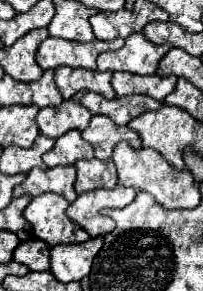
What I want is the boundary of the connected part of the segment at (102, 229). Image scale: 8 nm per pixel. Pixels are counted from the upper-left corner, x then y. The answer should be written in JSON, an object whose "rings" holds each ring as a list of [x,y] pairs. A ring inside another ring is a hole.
{"rings":[[[113,187],[113,189],[97,189],[81,193],[69,207],[67,217],[71,221],[77,221],[79,227],[83,227],[91,237],[107,235],[111,229],[115,229],[115,221],[101,215],[101,209],[115,209],[125,207],[135,199],[137,191],[131,187]]]}

